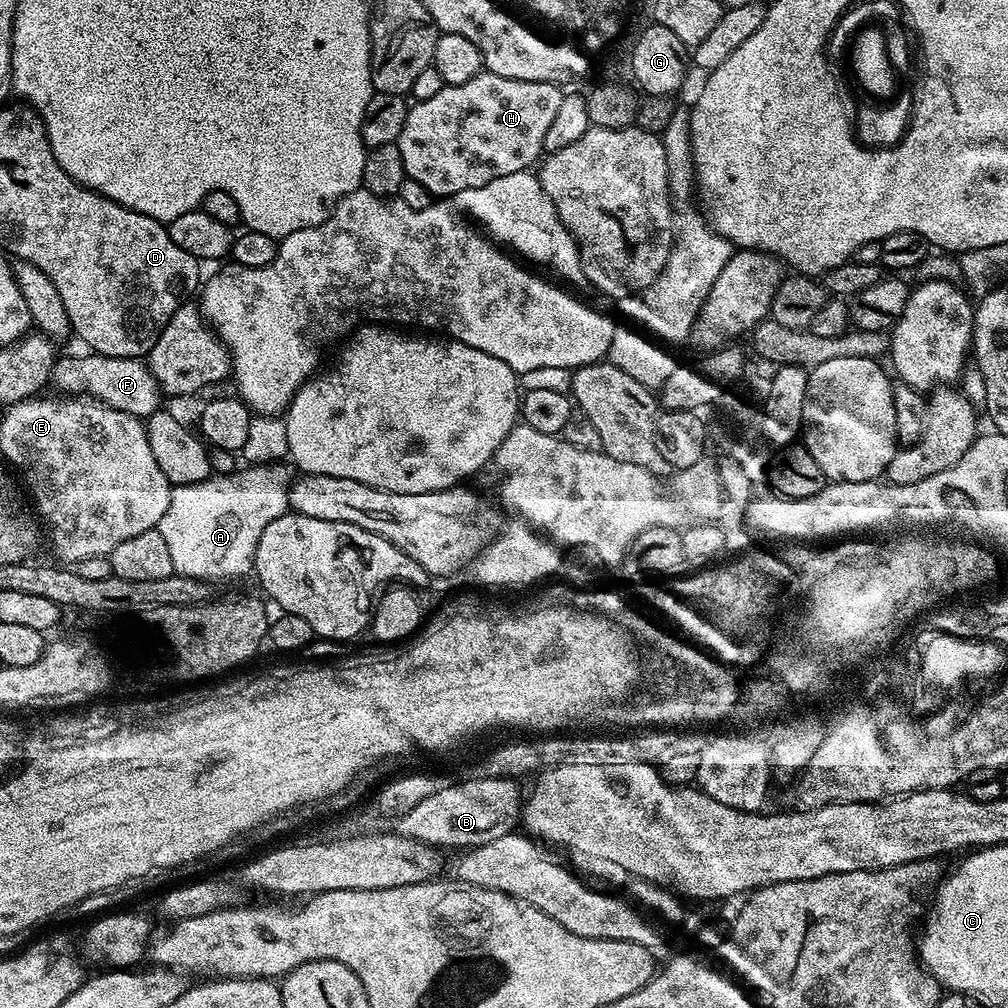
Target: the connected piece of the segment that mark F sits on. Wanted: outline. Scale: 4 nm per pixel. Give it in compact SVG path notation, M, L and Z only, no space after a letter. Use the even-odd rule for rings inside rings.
M84 354L88 356L64 356L57 355L56 362L52 367L51 387L60 394L71 394L74 396L91 396L94 400L102 400L106 406L114 410L122 410L131 416L147 418L155 412L161 411L162 393L149 370L147 363L140 358L110 358L109 356L97 356L95 354Z

